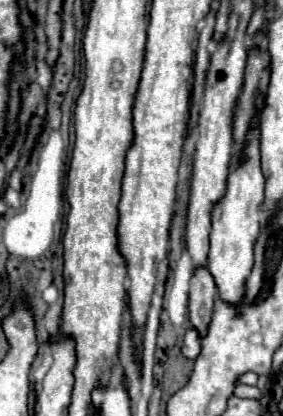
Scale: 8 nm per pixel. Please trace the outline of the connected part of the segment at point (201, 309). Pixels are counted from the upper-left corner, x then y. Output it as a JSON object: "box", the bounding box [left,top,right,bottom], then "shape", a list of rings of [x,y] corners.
{"box":[190,266,218,336],"shape":[[[206,266],[196,270],[190,280],[190,322],[200,336],[206,334],[210,324],[216,292],[218,288],[214,286],[214,278],[210,278],[210,270],[206,270]]]}

